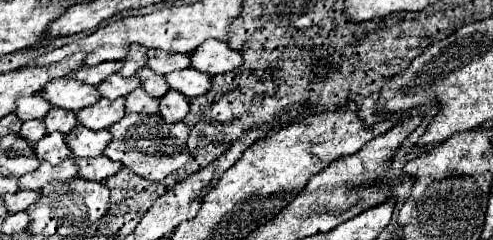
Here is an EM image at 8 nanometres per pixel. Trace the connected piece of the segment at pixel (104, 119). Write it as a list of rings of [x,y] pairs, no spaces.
[[[119,97],[115,101],[101,99],[99,103],[85,107],[77,113],[77,119],[83,127],[89,129],[107,129],[113,123],[117,123],[125,115],[125,97]]]

